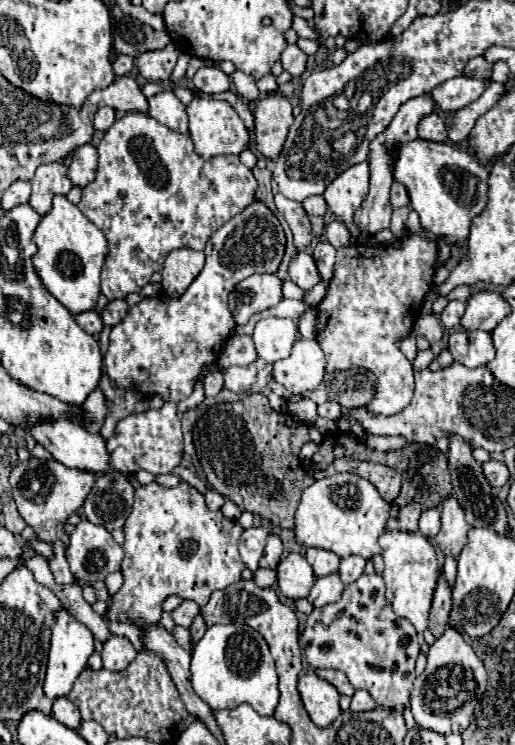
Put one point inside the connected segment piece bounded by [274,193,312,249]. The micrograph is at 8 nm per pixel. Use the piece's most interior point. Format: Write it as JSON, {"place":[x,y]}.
{"place":[293,213]}

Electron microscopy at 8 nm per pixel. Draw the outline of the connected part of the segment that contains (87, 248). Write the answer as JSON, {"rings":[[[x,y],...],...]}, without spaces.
{"rings":[[[56,195],[52,211],[40,219],[34,231],[34,243],[38,245],[38,253],[32,261],[46,289],[72,315],[96,309],[98,297],[102,293],[100,275],[104,259],[108,255],[108,241],[104,233],[92,221],[88,221],[74,203],[70,203],[62,195]]]}

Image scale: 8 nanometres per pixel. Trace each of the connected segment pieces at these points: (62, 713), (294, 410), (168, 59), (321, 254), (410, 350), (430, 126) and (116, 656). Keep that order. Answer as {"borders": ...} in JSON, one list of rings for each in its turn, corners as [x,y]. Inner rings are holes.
{"borders":[[[[60,697],[54,701],[54,709],[52,709],[52,717],[56,717],[60,723],[64,723],[70,729],[78,729],[82,719],[80,719],[80,711],[76,709],[76,705],[72,701],[68,701],[66,697]]],[[[308,399],[298,401],[298,403],[290,403],[288,411],[290,411],[290,415],[294,415],[298,421],[302,421],[306,425],[314,425],[316,419],[318,419],[318,415],[316,415],[316,403],[308,401]]],[[[168,43],[162,51],[146,51],[136,57],[140,75],[146,81],[166,81],[180,57],[180,49],[174,43]]],[[[320,241],[316,247],[314,247],[314,261],[316,261],[316,267],[320,271],[320,277],[322,281],[330,281],[332,277],[332,267],[334,267],[334,255],[336,255],[336,249],[326,243],[326,241]]],[[[410,333],[410,335],[400,343],[400,349],[402,349],[402,353],[404,353],[410,361],[414,361],[414,357],[416,357],[418,349],[416,349],[416,339],[414,339],[414,335],[412,335],[412,333]]],[[[432,113],[424,117],[418,125],[418,137],[424,141],[434,141],[434,143],[444,143],[446,141],[446,125],[444,119],[438,113]]],[[[110,635],[110,639],[104,643],[104,649],[100,655],[102,655],[104,669],[124,671],[124,667],[128,667],[134,661],[138,651],[132,647],[132,643],[126,637]]]]}

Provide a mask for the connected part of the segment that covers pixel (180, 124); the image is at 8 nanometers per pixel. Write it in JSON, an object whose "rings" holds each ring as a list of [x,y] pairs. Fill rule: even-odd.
{"rings":[[[170,89],[148,99],[148,115],[152,115],[158,123],[170,127],[172,131],[178,131],[178,133],[188,131],[186,105]]]}

